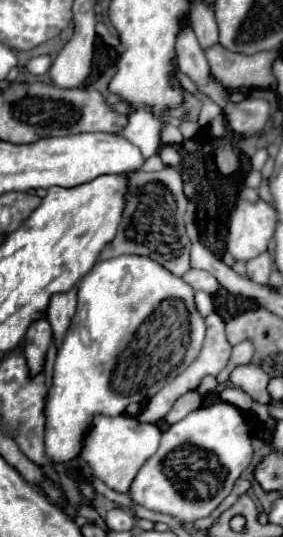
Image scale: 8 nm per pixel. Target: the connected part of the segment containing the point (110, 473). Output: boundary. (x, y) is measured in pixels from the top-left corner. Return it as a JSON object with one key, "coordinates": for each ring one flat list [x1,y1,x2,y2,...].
{"coordinates":[[94,416,90,430,82,440,82,458,90,464,94,474,112,490,128,492,134,474,158,450,160,430,156,424,138,424,132,416]]}

